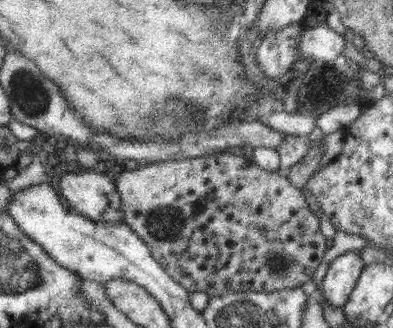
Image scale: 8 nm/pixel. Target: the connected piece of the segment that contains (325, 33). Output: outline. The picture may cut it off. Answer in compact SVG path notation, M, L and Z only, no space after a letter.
M313 25L306 28L297 45L297 55L314 59L315 64L325 65L337 58L346 47L346 41L328 25Z

